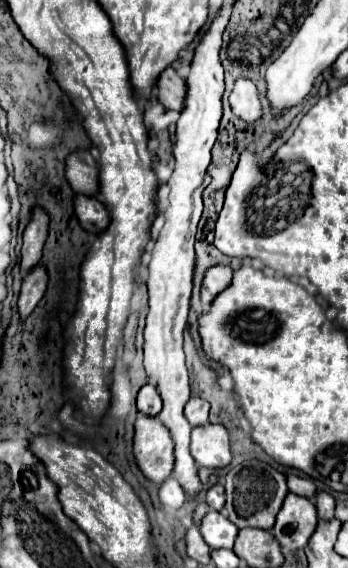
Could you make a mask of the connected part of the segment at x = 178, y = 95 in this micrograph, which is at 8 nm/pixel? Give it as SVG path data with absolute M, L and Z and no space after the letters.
M168 66L158 82L156 82L156 88L158 88L158 102L166 108L166 110L174 110L174 112L180 112L182 104L184 104L184 96L186 96L186 84L184 80L176 74L176 70L172 66Z

